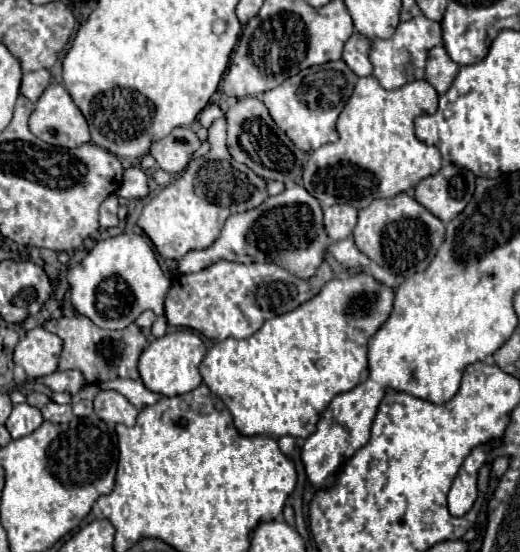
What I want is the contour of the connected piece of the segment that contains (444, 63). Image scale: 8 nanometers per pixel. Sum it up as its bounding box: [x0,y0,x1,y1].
[424,44,460,94]

